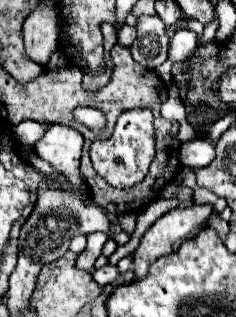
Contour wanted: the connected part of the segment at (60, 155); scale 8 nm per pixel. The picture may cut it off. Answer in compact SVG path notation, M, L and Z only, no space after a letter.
M49 126L47 132L33 144L33 150L37 156L47 160L49 164L55 164L63 172L63 176L71 176L83 192L87 192L85 180L79 174L79 160L81 160L81 148L83 148L83 136L69 128L69 126Z

